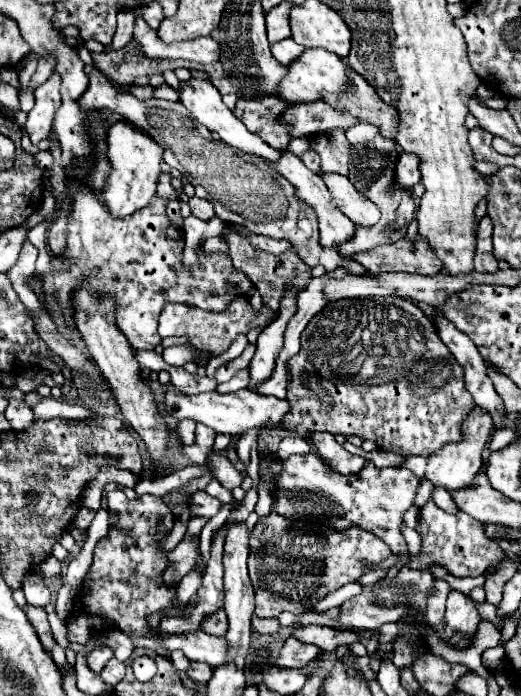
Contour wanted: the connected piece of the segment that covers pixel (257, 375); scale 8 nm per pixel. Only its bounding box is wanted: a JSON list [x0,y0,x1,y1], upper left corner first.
[250,291,296,389]

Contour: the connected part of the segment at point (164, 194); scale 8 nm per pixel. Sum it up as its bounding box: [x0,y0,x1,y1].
[156,173,176,200]

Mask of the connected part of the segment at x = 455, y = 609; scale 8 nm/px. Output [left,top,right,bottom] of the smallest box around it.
[440,591,480,643]

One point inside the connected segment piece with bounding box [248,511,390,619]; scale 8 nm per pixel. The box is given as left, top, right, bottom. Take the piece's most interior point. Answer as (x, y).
(291, 570)

